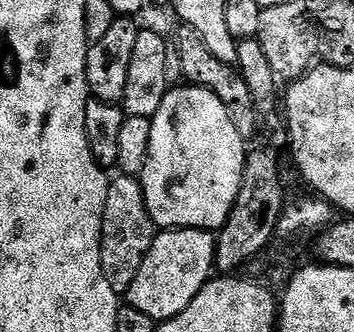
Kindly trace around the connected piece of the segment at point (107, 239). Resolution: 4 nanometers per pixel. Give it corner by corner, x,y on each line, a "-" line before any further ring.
122,173
116,177
107,188
101,217
101,277
114,294
125,296
131,288
131,280
139,276
139,268
155,237
155,227
145,203
140,177

